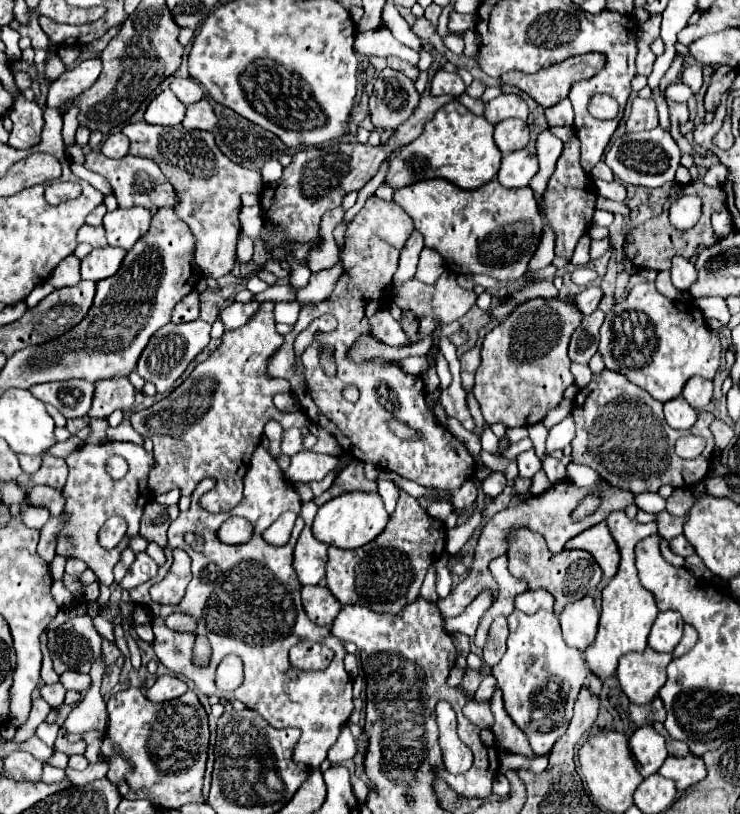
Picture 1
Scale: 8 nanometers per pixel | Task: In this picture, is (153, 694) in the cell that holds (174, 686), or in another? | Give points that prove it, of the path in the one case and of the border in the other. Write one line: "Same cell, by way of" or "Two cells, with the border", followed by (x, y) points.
Same cell, by way of (163, 688)

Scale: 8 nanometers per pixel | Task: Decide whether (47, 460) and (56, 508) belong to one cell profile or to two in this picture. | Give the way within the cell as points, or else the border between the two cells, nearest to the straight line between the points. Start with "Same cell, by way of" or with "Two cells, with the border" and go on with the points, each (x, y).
Two cells, with the border (33, 485), (49, 485), (50, 487), (54, 487), (54, 489), (62, 490)

